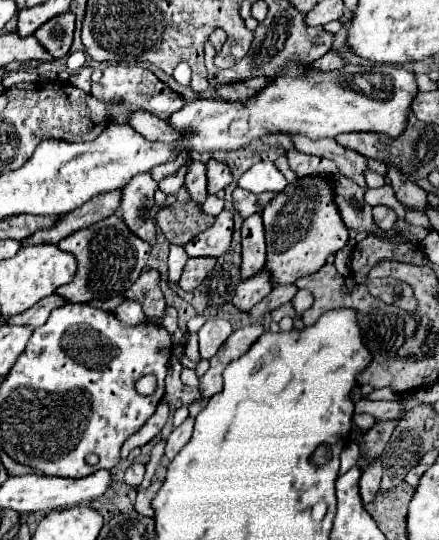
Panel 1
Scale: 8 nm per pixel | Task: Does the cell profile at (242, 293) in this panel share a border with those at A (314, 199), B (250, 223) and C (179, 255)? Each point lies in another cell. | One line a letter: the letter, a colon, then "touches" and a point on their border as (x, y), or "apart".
A: touches (268, 277)
B: touches (252, 275)
C: apart

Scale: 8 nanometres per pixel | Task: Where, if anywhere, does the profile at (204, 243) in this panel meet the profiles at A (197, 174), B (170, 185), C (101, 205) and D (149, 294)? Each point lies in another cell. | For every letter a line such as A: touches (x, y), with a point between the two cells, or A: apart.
A: apart
B: apart
C: apart
D: apart

